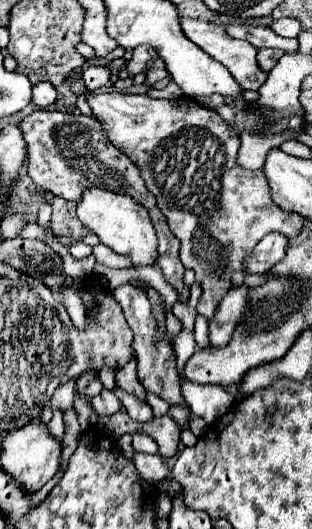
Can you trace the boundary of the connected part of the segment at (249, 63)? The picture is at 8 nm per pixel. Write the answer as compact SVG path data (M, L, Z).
M182 19L182 31L184 35L196 43L202 51L206 51L210 57L214 57L218 63L224 63L224 67L230 71L230 75L236 79L236 83L242 87L242 89L260 89L262 83L266 81L266 73L262 69L258 69L258 61L256 61L256 53L258 49L254 49L248 41L238 41L238 39L232 39L224 27L220 25L212 25L212 23L204 23L204 21L198 21L198 19Z

